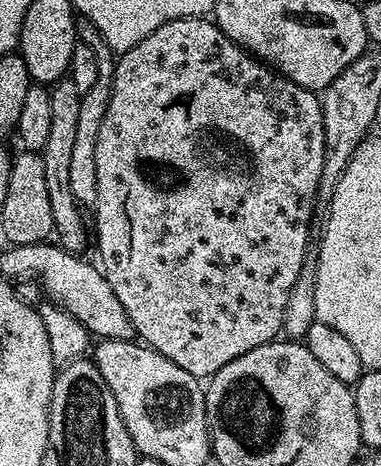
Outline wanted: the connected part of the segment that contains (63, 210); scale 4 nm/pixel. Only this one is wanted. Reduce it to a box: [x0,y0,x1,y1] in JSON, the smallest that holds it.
[40,76,91,252]

